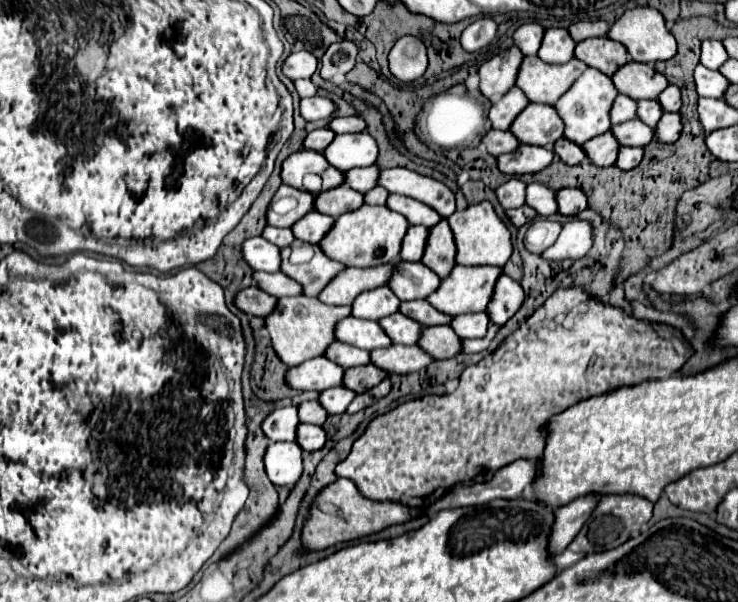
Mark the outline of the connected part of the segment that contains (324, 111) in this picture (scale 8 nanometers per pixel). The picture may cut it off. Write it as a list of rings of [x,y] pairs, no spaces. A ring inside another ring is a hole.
[[[309,97],[301,99],[301,115],[307,121],[317,121],[317,119],[329,119],[337,111],[337,105],[329,97]]]

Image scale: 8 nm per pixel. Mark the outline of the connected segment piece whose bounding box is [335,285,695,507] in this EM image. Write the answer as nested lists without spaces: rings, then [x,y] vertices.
[[[583,285],[575,287],[559,287],[511,337],[507,337],[493,353],[489,353],[485,359],[481,359],[477,365],[469,365],[463,373],[461,373],[461,381],[459,381],[459,387],[451,393],[451,395],[425,395],[421,399],[413,399],[413,401],[407,401],[403,405],[399,405],[397,409],[393,409],[391,413],[387,415],[381,415],[377,419],[373,419],[367,427],[367,431],[353,443],[353,449],[349,453],[349,457],[345,461],[341,461],[337,467],[335,467],[335,473],[339,477],[347,477],[347,479],[353,479],[359,487],[359,491],[369,497],[369,499],[395,499],[399,503],[405,503],[409,507],[415,507],[413,503],[413,497],[427,497],[431,501],[435,499],[441,499],[445,495],[447,489],[451,489],[455,483],[459,481],[469,481],[473,477],[477,477],[479,473],[483,471],[495,471],[499,467],[503,467],[505,463],[511,463],[515,459],[529,459],[529,461],[537,461],[543,453],[543,447],[547,443],[547,423],[551,421],[551,417],[563,413],[565,409],[569,409],[571,405],[583,401],[583,399],[589,399],[593,395],[603,395],[615,387],[623,387],[623,385],[637,385],[641,381],[647,381],[647,379],[665,379],[665,377],[673,377],[679,373],[679,369],[687,363],[687,359],[695,353],[687,343],[679,343],[679,353],[675,351],[673,347],[673,341],[671,339],[663,339],[659,337],[659,333],[655,329],[649,329],[649,331],[635,331],[635,325],[637,325],[637,319],[627,315],[621,307],[615,307],[615,305],[609,305],[609,303],[603,303],[599,301],[595,295],[591,295]]]

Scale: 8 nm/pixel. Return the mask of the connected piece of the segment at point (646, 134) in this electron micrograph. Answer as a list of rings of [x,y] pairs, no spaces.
[[[631,119],[631,123],[621,123],[611,127],[613,135],[621,145],[629,147],[645,147],[655,139],[655,129],[647,127],[645,123],[639,123],[639,119]]]

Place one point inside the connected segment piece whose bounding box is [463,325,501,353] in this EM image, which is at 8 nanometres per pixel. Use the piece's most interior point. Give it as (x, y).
(475, 345)

